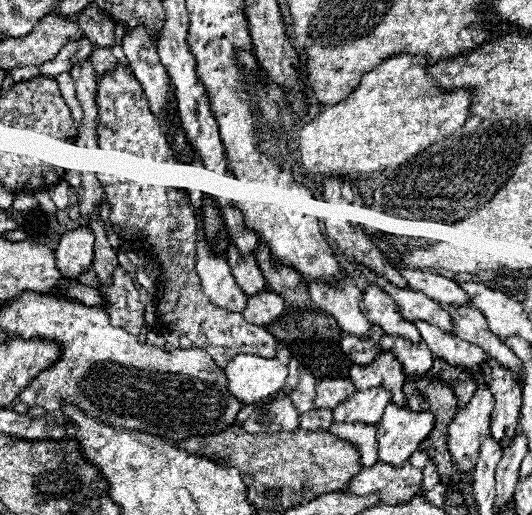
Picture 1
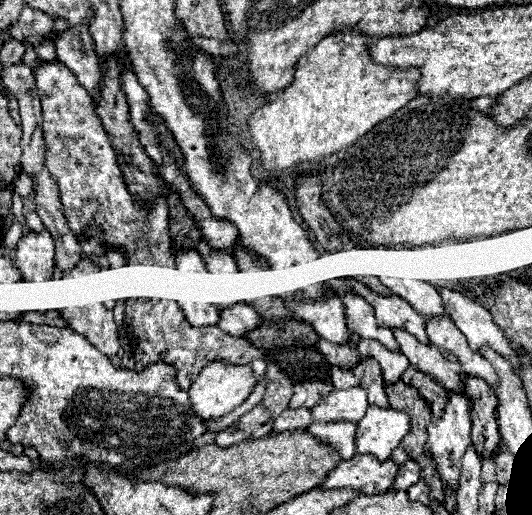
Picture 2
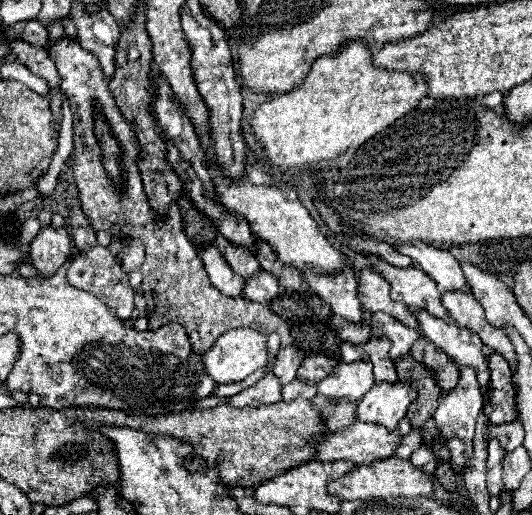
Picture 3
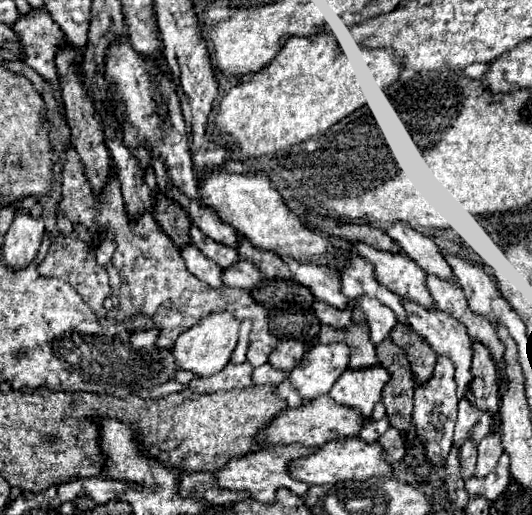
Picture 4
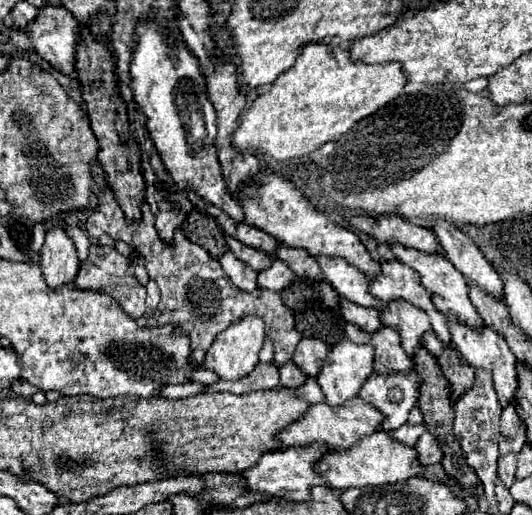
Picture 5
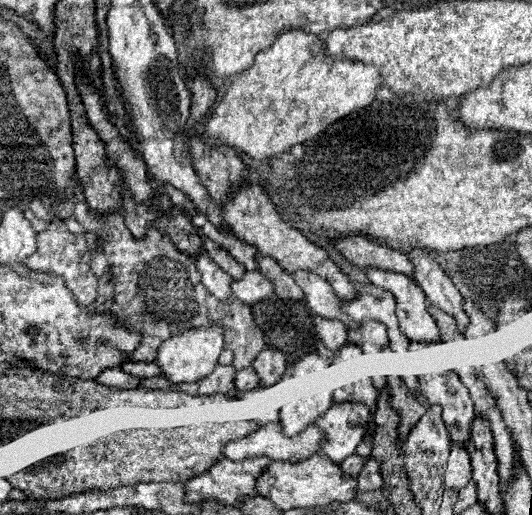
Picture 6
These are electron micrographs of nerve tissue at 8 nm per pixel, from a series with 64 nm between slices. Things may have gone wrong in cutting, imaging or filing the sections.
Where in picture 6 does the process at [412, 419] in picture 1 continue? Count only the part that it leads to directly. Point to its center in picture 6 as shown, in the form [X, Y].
[346, 424]

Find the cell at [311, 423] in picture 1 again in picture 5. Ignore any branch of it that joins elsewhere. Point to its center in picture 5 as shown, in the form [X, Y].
[290, 376]

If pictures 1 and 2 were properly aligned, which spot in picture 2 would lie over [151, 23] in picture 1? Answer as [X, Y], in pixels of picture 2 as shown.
[88, 29]

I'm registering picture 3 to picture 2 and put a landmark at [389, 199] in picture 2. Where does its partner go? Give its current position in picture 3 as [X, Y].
[405, 195]

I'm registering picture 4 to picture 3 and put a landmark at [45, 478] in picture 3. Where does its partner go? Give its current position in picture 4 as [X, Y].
[20, 464]

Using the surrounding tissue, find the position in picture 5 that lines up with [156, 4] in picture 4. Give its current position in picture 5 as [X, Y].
[188, 14]

